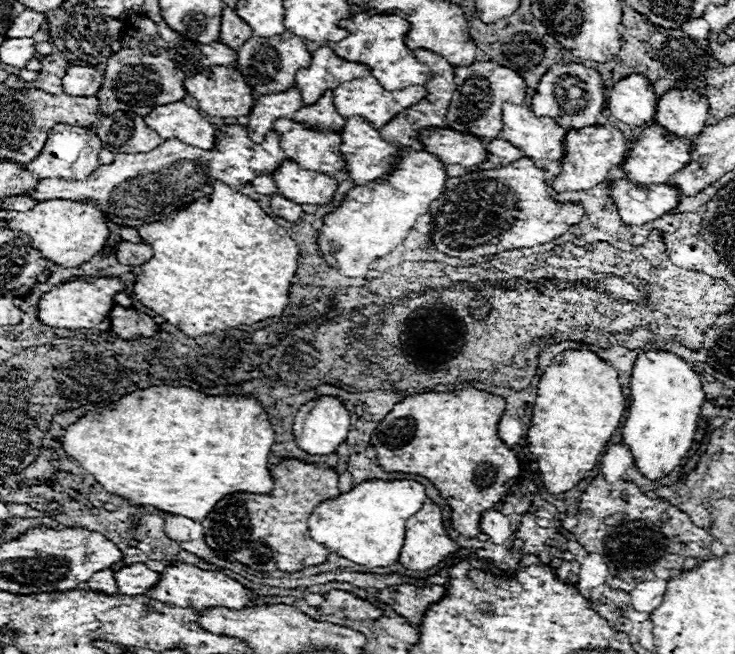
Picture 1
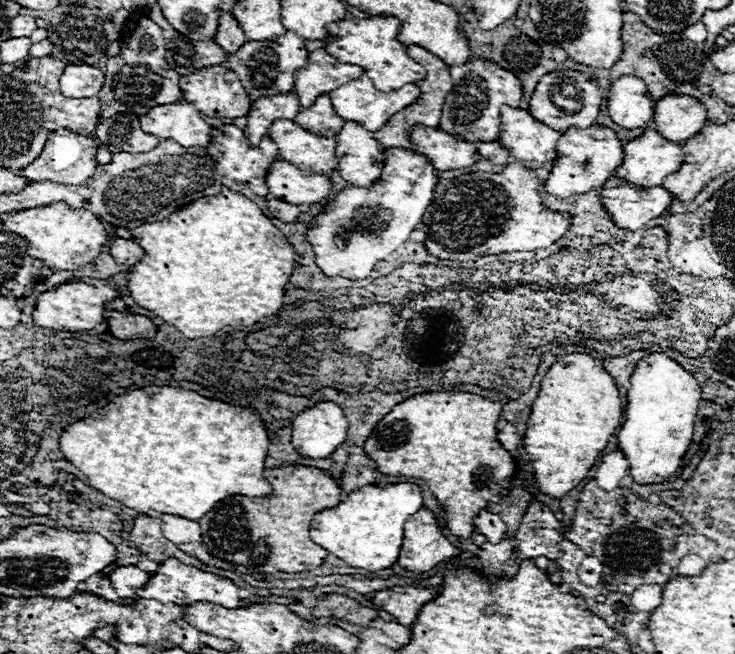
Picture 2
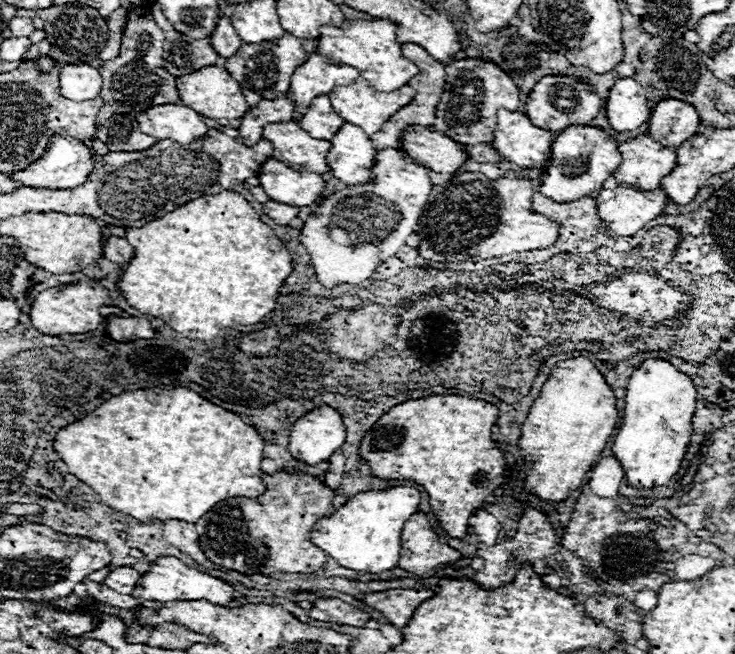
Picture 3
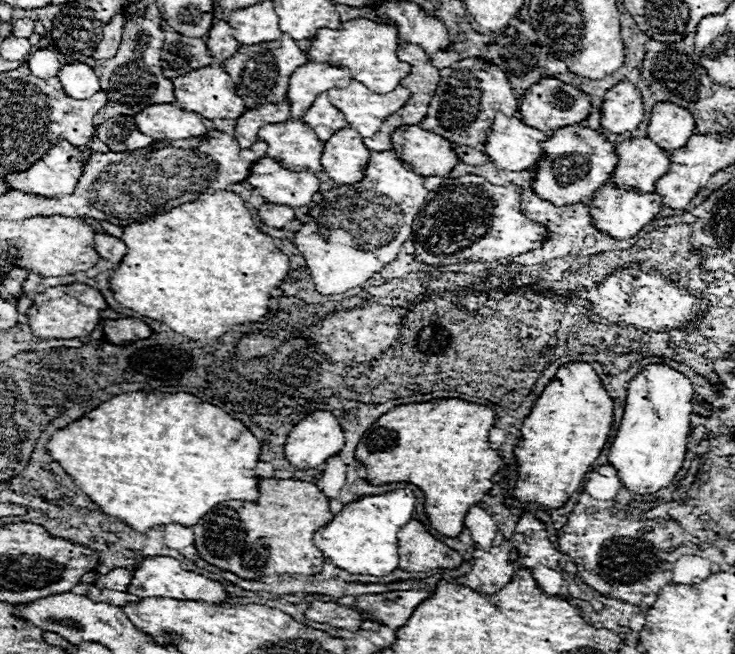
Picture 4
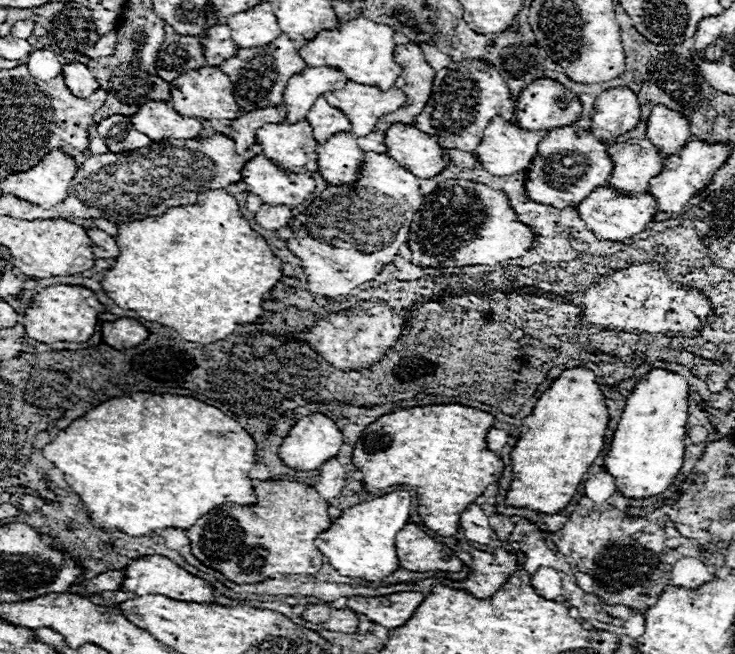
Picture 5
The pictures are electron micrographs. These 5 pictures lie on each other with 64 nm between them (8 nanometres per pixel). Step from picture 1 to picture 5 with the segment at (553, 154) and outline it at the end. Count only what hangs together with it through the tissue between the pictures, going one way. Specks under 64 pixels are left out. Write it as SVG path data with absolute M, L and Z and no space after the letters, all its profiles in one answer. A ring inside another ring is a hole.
M496 116L488 128L484 130L484 138L480 142L480 146L474 150L474 154L478 156L478 160L482 162L482 166L492 172L494 176L508 176L514 172L524 172L530 168L530 162L536 158L538 154L538 142L542 140L540 132L528 132L522 130L518 124L514 122L506 122L504 118Z

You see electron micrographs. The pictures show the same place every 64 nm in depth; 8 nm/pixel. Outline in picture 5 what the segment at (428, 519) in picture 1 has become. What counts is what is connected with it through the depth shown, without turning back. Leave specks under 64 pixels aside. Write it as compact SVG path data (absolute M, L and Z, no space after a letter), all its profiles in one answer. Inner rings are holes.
M408 522L396 534L396 554L400 568L410 572L458 572L462 568L462 560L454 554L452 548L430 538L414 522Z

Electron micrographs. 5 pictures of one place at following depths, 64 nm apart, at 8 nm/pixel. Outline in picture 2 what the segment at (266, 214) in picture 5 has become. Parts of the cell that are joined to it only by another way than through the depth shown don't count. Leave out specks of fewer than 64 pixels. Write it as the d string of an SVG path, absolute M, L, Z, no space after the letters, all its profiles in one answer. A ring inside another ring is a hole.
M276 198L268 200L268 210L270 210L270 214L272 214L274 218L278 218L278 220L282 220L282 222L296 222L296 218L298 218L298 214L300 214L298 206L288 204L288 202L284 202L284 200L276 200Z

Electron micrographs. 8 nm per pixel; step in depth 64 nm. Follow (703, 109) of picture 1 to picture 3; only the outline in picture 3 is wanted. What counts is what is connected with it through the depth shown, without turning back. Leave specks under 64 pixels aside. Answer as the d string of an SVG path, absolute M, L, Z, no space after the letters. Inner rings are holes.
M660 100L650 116L650 136L670 148L678 148L700 128L700 114L682 100Z

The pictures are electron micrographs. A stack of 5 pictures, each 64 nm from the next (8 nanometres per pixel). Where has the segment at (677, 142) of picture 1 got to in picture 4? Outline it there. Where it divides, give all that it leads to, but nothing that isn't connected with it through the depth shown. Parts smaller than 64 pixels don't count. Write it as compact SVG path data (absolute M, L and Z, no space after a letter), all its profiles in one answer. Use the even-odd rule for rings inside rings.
M630 138L616 144L618 166L612 172L616 186L634 192L652 192L654 182L668 172L670 152L662 150L650 138Z

